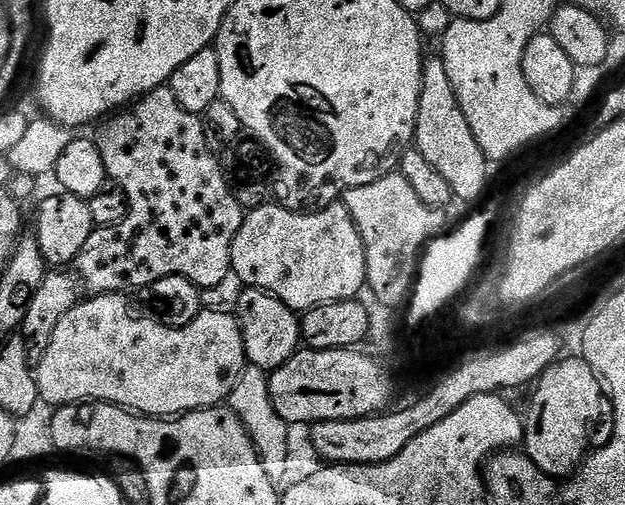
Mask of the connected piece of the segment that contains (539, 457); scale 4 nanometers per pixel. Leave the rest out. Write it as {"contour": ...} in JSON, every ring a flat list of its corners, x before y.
{"contour":[[583,357,557,360,542,373,535,387,537,390,524,421,523,450,543,473,561,480,563,476,570,477,586,459,591,432,601,418,603,404,605,408,605,390,599,376]]}

